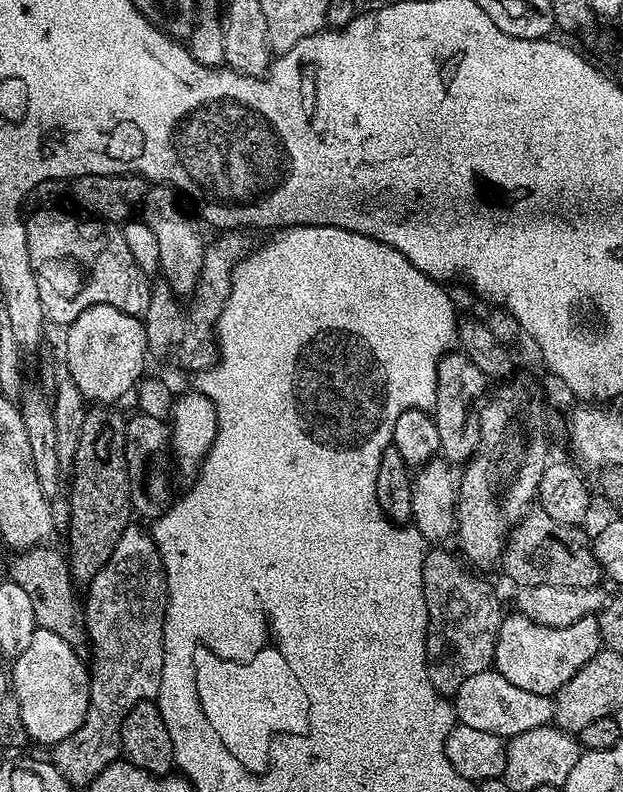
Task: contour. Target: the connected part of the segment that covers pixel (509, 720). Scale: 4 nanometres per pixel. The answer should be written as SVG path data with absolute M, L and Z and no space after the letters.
M494 670L473 674L458 686L454 707L459 723L474 726L474 730L486 730L501 738L511 738L524 734L526 730L543 728L551 725L554 720L553 697L530 694L530 690L522 690L506 682L506 678Z

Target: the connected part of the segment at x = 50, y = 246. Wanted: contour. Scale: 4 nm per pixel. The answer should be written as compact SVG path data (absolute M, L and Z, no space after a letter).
M44 206L26 220L28 234L28 250L30 262L38 282L38 294L44 303L44 315L49 321L69 326L84 310L90 306L105 304L117 307L126 314L143 318L150 302L154 299L154 292L148 289L148 280L132 253L126 237L120 233L117 225L99 218L85 218L75 211L63 212L60 206Z

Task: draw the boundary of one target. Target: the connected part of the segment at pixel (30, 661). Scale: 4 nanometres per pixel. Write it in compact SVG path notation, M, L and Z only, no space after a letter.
M36 628L34 638L30 638L30 646L15 657L10 668L12 691L16 694L18 710L22 714L22 726L26 726L29 741L37 740L40 744L54 746L78 726L86 718L86 710L90 702L90 668L58 634L45 628Z

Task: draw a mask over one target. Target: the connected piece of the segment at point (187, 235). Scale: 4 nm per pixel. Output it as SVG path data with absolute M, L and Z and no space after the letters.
M158 184L145 191L142 213L144 212L144 224L156 243L156 256L160 259L160 272L164 275L165 282L177 292L177 297L188 298L196 291L206 240L200 237L201 225L191 215L188 217L186 213L180 212L179 202L181 203L175 188Z

